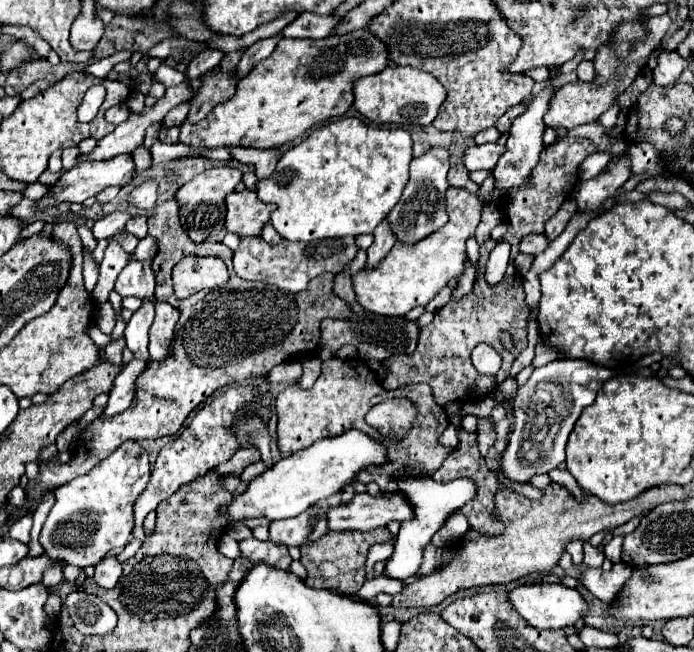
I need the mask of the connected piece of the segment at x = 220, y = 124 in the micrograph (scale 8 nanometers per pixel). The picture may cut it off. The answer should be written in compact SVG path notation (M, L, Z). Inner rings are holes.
M368 28L348 32L344 36L332 34L324 40L294 40L280 38L274 52L258 64L238 86L236 94L222 104L216 104L210 114L198 122L180 126L180 142L202 146L202 148L220 148L220 146L254 146L254 148L280 148L282 144L300 140L310 128L322 124L330 118L344 116L354 102L354 82L358 78L376 74L388 68L388 46L374 36Z

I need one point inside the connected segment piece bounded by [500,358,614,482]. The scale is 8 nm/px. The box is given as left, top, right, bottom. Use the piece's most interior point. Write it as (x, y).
(546, 407)

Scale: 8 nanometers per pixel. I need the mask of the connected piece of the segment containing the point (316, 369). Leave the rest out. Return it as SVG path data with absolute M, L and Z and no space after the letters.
M320 358L310 360L310 362L304 362L304 376L302 376L302 380L298 384L302 388L312 388L312 384L316 382L316 378L320 376L320 366L322 366L322 360Z

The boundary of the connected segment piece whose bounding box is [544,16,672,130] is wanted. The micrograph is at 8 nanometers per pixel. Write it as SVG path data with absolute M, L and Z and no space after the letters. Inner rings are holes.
M644 16L644 24L648 24L648 40L644 40L644 44L636 44L632 56L628 56L628 60L624 60L624 64L616 64L616 58L612 56L610 48L600 48L600 52L596 52L594 58L594 70L596 70L596 78L592 82L570 82L564 84L556 90L556 94L550 100L550 110L544 116L544 124L550 128L574 128L580 124L588 124L594 122L596 118L600 118L616 100L616 96L620 94L620 90L624 92L634 78L641 74L642 70L646 67L650 52L660 46L664 34L668 32L668 28L672 26L672 18L670 16Z

